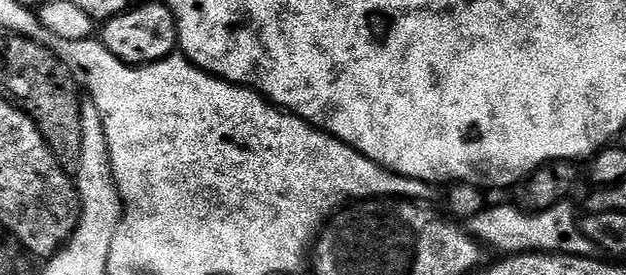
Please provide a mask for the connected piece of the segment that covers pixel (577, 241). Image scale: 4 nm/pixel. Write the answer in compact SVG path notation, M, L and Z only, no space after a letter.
M571 200L559 201L546 211L529 213L515 203L509 205L489 204L481 213L467 222L466 228L481 246L489 250L497 249L500 255L522 253L555 253L566 257L592 257L597 252L596 245L586 239L580 230L578 213L572 210Z

